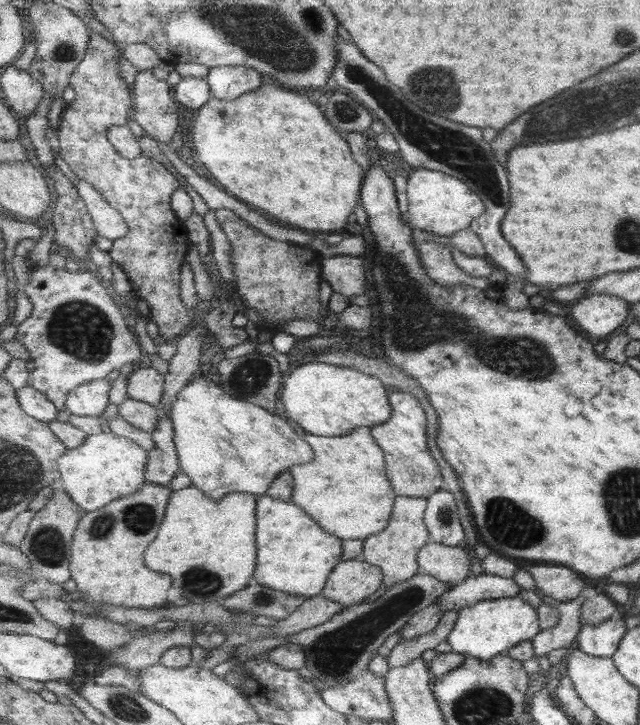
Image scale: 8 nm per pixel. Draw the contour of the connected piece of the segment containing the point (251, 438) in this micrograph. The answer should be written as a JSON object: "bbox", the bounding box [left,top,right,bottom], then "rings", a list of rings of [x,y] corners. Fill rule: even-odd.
{"bbox":[171,380,313,501],"rings":[[[198,380],[186,384],[173,403],[171,417],[175,430],[174,442],[178,452],[178,464],[189,476],[191,484],[215,501],[224,499],[231,492],[263,496],[271,489],[271,484],[279,474],[290,471],[297,464],[313,460],[313,448],[295,433],[287,418],[246,400],[233,398],[222,386],[217,386],[217,380]]]}

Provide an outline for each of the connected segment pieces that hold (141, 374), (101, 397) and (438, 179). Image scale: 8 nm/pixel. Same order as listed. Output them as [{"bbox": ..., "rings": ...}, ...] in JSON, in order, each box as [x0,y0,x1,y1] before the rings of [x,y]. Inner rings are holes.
[{"bbox":[127,366,166,405],"rings":[[[143,366],[130,373],[127,384],[127,394],[135,400],[141,400],[155,405],[164,398],[166,378],[150,366]]]},{"bbox":[67,379,111,416],"rings":[[[97,379],[74,388],[68,396],[67,406],[77,416],[103,416],[109,403],[111,382]]]},{"bbox":[407,167,485,237],"rings":[[[420,167],[407,177],[410,200],[407,217],[413,227],[449,237],[470,228],[473,221],[485,212],[484,200],[465,181],[455,176]]]}]

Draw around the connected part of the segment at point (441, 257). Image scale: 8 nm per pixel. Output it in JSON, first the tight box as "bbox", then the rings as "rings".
{"bbox":[414,241,496,291],"rings":[[[418,241],[414,245],[420,252],[422,265],[427,274],[441,286],[457,286],[468,284],[480,291],[496,285],[496,280],[490,277],[471,276],[456,262],[448,245],[437,242]]]}

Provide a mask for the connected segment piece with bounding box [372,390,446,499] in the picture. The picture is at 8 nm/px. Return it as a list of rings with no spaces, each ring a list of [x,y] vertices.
[[[391,390],[390,403],[393,407],[391,418],[372,428],[373,436],[384,450],[386,472],[397,496],[428,499],[444,488],[445,479],[437,464],[437,454],[427,446],[427,416],[419,404],[420,400],[410,392]]]

